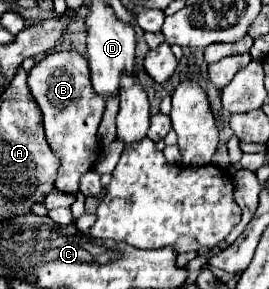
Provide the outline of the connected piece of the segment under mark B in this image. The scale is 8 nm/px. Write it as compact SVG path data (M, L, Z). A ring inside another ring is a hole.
M54 51L42 57L28 73L28 89L42 111L46 141L62 161L56 189L76 193L80 177L96 165L96 159L103 150L98 140L98 125L106 99L94 93L90 85L88 61L78 51Z

